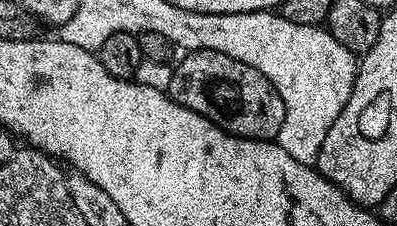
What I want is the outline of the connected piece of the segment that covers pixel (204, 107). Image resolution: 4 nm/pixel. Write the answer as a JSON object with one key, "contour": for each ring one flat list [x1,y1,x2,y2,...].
{"contour":[[192,52,183,57,182,61,179,59,173,65,174,73,168,89,168,95,175,104,190,108,196,114,220,126,225,132,240,138,274,140,280,134,280,126,284,126,284,102,272,86,272,82,268,82,268,78,260,74,260,70,219,52]]}

